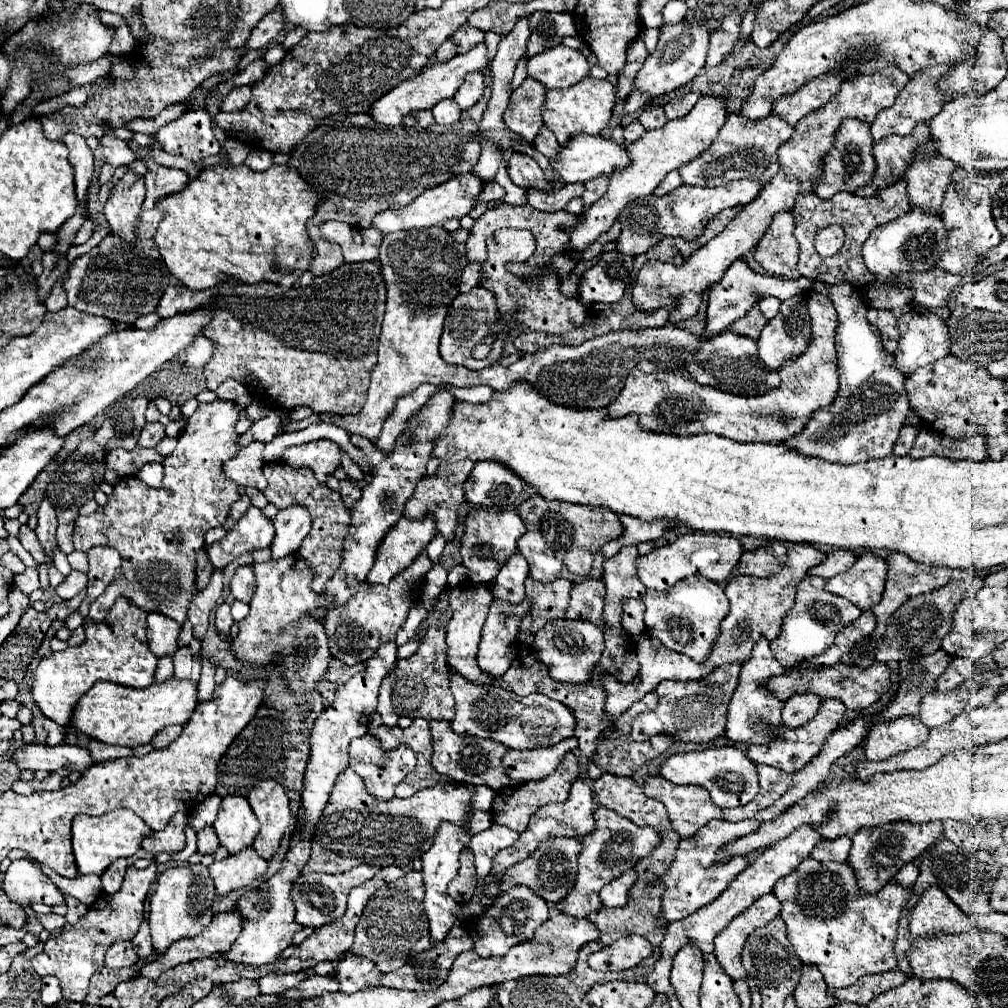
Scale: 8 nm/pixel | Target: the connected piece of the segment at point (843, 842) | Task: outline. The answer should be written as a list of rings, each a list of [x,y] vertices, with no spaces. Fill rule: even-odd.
[[[836,838],[836,840],[822,840],[814,846],[812,850],[812,858],[814,860],[820,860],[820,862],[826,862],[826,860],[832,860],[832,862],[846,862],[848,860],[848,852],[850,852],[850,844],[852,840],[850,838]]]

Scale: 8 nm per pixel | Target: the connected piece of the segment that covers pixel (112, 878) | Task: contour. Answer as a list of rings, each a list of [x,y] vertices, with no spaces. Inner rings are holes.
[[[116,860],[114,866],[110,866],[104,874],[102,874],[102,888],[106,894],[116,894],[122,886],[124,874],[126,874],[128,862],[126,860]]]

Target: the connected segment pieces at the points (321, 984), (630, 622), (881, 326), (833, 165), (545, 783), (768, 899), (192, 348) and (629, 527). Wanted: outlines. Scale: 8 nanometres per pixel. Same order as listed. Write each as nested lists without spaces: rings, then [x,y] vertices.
[[[314,976],[314,978],[308,978],[308,980],[302,980],[296,988],[284,992],[282,996],[286,998],[316,998],[316,996],[322,996],[324,992],[338,992],[340,986],[336,982],[336,978],[322,978],[322,976]]]
[[[628,600],[624,604],[622,627],[630,635],[638,636],[646,629],[644,623],[645,605],[642,600]]]
[[[868,308],[866,318],[870,320],[870,324],[874,324],[878,328],[886,352],[894,354],[894,350],[898,346],[898,338],[900,338],[898,336],[898,320],[896,320],[896,316],[890,310],[874,310],[874,308]]]
[[[846,118],[842,120],[842,126],[838,128],[838,134],[834,134],[834,146],[822,158],[822,176],[814,180],[814,194],[822,200],[832,198],[836,192],[856,192],[860,186],[866,186],[872,182],[876,170],[874,152],[872,152],[872,138],[870,138],[870,124]]]
[[[566,754],[558,766],[558,772],[552,772],[544,780],[529,781],[520,786],[508,786],[504,790],[496,792],[494,804],[492,804],[492,822],[498,826],[508,826],[516,832],[522,832],[528,826],[530,816],[548,802],[564,802],[568,798],[572,782],[578,778],[578,760],[574,754]]]
[[[774,894],[758,898],[750,908],[738,914],[724,930],[716,936],[716,960],[732,980],[746,980],[748,974],[742,966],[742,948],[748,936],[780,914],[780,902]]]
[[[198,336],[186,350],[182,350],[182,354],[178,354],[178,362],[184,364],[186,368],[202,368],[210,360],[212,350],[214,344],[208,338]]]
[[[624,516],[624,534],[612,542],[608,542],[602,552],[606,558],[612,558],[614,554],[618,554],[620,548],[624,546],[638,546],[640,542],[648,542],[648,540],[658,540],[662,538],[662,534],[666,530],[676,530],[678,524],[670,522],[670,520],[658,520],[658,522],[642,522],[638,518],[632,516]]]

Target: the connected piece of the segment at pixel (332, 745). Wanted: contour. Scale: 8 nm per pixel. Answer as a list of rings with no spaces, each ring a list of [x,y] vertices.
[[[386,642],[374,652],[374,656],[366,662],[366,668],[358,672],[350,682],[338,686],[336,690],[336,700],[332,706],[328,706],[318,720],[314,722],[314,730],[310,736],[310,760],[306,766],[304,774],[304,788],[302,788],[302,822],[304,822],[304,832],[312,834],[324,806],[328,804],[330,790],[334,786],[336,776],[348,766],[348,744],[352,738],[360,738],[368,732],[368,714],[376,712],[378,706],[378,690],[386,674],[392,670],[396,662],[396,642]]]

